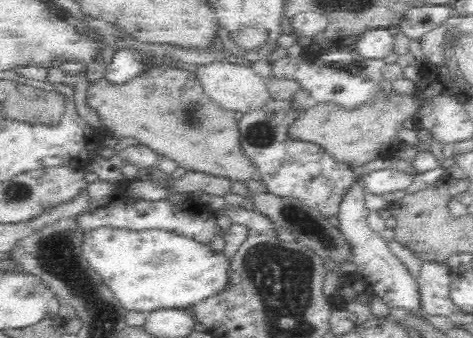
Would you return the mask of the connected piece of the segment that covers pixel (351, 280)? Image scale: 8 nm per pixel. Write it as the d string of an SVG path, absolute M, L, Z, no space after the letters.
M340 274L336 290L330 296L330 303L338 310L346 309L348 304L362 304L372 306L375 296L369 284L356 276L356 274Z

